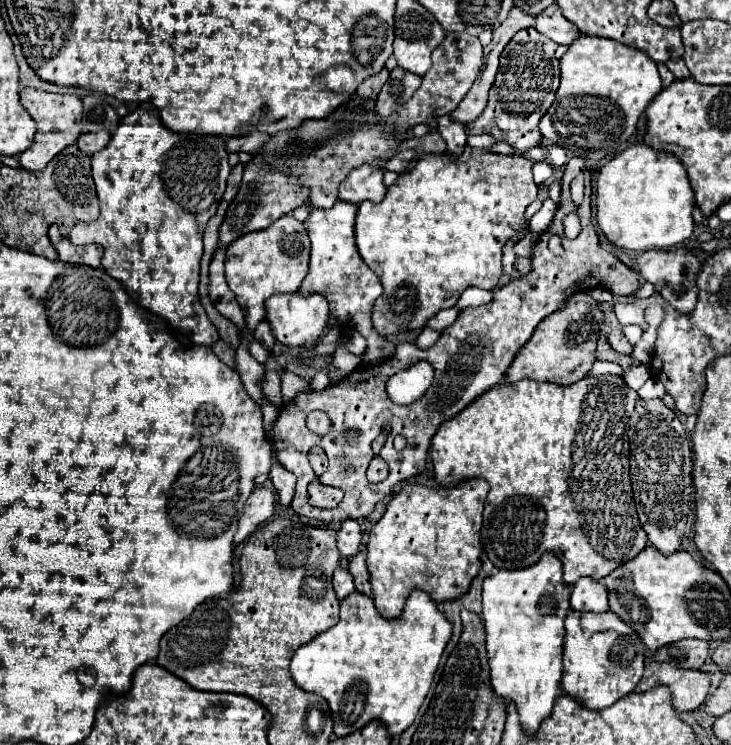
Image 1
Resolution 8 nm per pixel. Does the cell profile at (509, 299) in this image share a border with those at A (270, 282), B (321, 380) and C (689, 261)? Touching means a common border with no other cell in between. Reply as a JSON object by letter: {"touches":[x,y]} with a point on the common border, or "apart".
{"A":{"touches":[275,421]},"B":{"touches":[322,389]},"C":{"touches":[639,274]}}

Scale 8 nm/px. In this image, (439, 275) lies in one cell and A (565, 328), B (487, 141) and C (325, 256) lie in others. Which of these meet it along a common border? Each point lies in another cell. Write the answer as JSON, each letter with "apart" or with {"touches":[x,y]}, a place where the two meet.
{"A":"apart","B":{"touches":[476,147]},"C":{"touches":[362,257]}}

